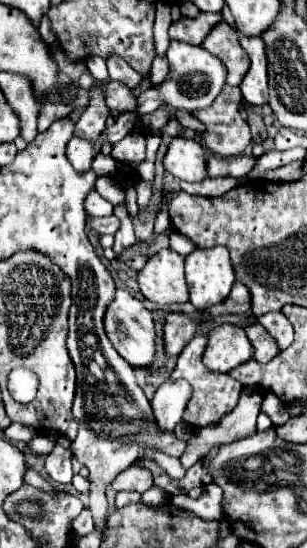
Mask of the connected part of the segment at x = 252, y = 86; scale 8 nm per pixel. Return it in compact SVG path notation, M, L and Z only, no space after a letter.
M240 38L242 48L248 52L252 64L244 76L240 90L250 106L262 106L268 102L268 78L266 78L266 54L260 38Z

